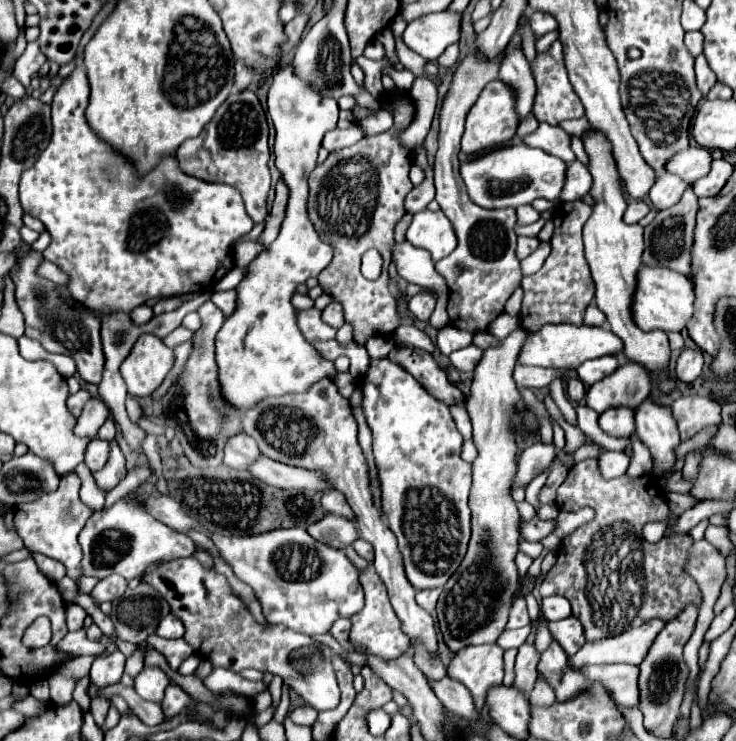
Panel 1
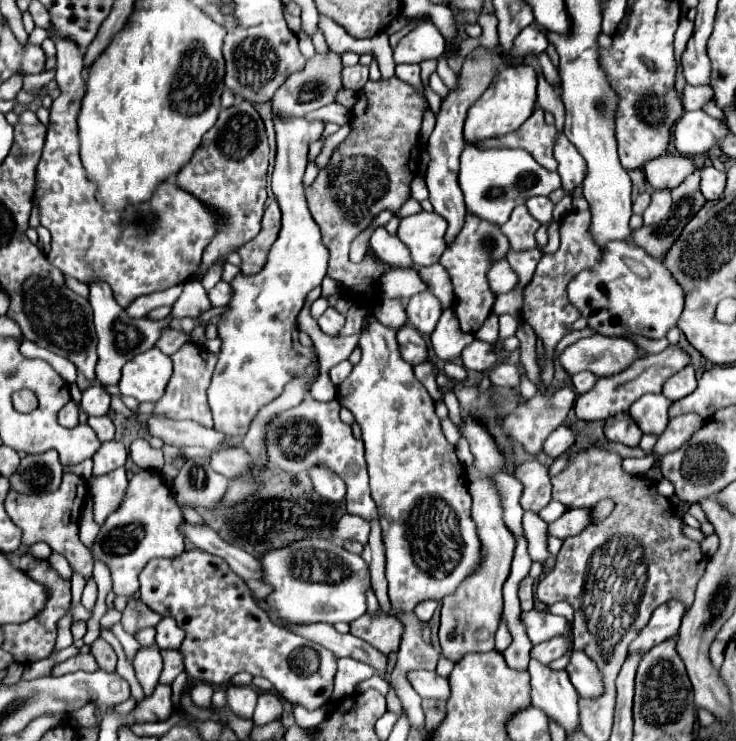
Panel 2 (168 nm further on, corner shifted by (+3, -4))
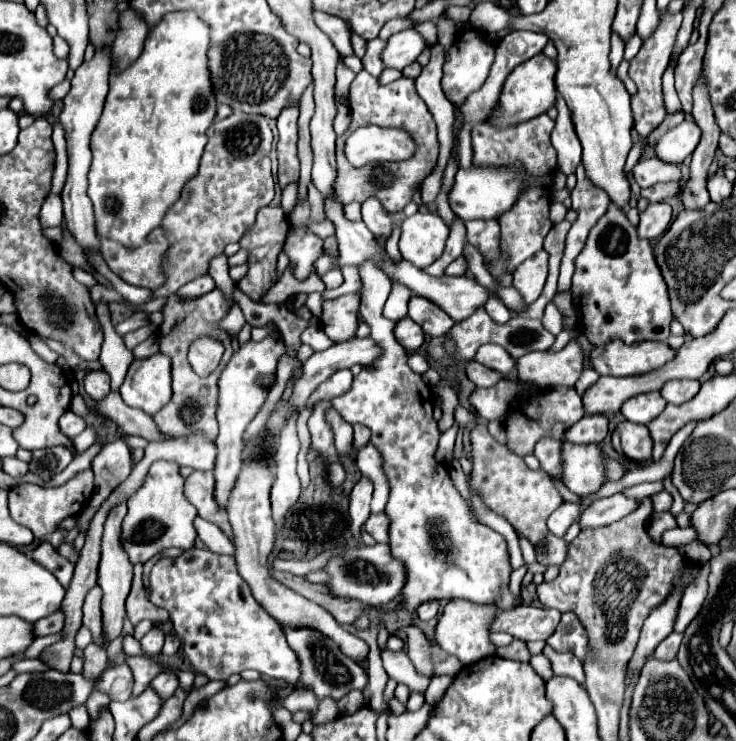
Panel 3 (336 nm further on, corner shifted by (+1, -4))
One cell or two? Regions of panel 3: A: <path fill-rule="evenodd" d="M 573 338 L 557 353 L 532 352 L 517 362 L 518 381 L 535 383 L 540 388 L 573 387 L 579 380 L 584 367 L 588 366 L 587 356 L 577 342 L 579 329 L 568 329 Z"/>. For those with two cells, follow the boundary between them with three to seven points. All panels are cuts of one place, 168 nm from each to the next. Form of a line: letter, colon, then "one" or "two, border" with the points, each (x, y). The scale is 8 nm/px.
A: one

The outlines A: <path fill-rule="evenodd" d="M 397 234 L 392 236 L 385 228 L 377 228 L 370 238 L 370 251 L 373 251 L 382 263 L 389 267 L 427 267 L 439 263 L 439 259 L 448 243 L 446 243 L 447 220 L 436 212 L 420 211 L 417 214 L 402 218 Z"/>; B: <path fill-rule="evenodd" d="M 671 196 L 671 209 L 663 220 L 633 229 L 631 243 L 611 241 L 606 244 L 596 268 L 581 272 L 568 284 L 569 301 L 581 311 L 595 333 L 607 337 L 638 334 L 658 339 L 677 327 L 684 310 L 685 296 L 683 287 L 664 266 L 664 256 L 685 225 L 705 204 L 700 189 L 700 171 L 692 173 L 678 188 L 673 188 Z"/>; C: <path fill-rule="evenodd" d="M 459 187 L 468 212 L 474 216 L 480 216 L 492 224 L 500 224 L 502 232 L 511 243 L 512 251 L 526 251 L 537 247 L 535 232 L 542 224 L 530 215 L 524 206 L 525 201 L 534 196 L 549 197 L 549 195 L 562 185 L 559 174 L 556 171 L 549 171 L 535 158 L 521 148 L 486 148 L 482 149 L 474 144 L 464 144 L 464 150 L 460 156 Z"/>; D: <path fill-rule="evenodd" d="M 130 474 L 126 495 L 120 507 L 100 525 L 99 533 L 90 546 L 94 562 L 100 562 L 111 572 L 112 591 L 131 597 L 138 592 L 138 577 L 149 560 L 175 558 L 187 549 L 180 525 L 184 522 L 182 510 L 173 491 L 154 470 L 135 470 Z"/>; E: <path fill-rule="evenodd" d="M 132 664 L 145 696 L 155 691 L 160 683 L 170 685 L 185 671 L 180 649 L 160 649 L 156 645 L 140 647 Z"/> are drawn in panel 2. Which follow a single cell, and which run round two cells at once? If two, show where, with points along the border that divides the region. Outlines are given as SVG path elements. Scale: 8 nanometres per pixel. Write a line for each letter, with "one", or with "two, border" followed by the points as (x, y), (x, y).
A: two, border (396, 235), (406, 247), (416, 266)
B: two, border (631, 241), (647, 253), (663, 263)
C: two, border (523, 205), (519, 204), (501, 225)
D: one
E: two, border (160, 649), (161, 670), (158, 679), (159, 683)

